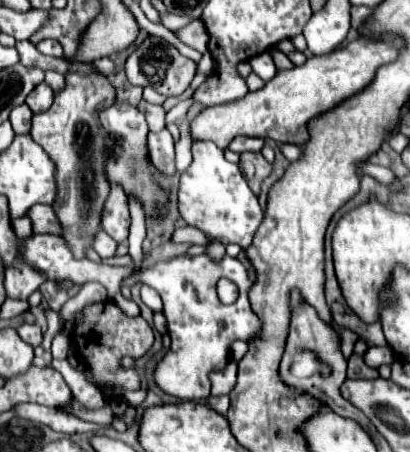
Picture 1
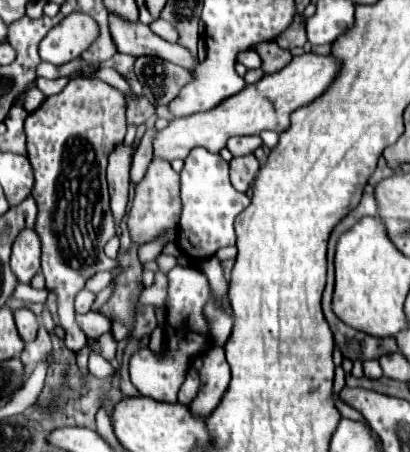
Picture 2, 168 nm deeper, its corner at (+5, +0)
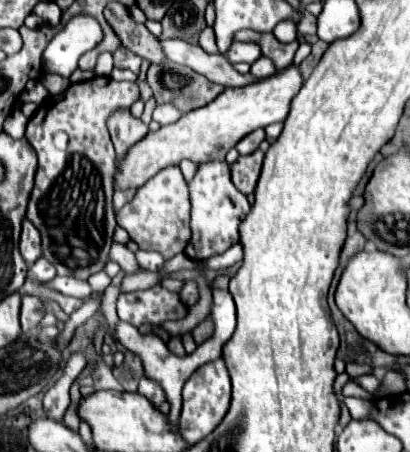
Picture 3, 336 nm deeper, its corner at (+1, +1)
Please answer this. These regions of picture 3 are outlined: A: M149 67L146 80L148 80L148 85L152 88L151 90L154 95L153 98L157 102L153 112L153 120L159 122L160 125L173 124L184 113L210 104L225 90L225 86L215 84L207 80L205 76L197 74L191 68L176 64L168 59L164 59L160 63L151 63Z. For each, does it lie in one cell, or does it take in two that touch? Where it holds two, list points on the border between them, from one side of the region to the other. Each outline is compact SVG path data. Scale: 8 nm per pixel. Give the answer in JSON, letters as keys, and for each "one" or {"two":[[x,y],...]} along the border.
{"A":{"two":[[157,105],[171,102],[185,112]]}}

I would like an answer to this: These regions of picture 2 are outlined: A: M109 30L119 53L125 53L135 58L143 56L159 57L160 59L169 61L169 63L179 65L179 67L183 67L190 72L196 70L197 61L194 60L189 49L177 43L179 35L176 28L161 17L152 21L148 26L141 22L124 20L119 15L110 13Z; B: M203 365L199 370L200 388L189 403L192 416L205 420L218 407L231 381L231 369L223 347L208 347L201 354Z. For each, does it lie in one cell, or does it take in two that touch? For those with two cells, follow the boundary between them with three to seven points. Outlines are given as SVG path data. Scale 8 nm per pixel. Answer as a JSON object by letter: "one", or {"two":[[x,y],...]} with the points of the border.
{"A":{"two":[[149,25],[153,32],[166,40],[176,42]]},"B":"one"}

